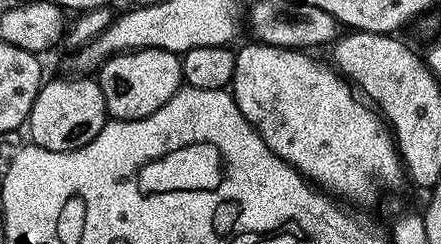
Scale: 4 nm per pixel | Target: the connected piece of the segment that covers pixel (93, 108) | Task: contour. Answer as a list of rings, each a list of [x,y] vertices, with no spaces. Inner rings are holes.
[[[48,78],[39,88],[25,124],[26,130],[31,130],[30,142],[34,146],[54,151],[81,149],[81,145],[89,145],[89,141],[93,141],[109,121],[105,93],[101,93],[98,78],[68,78]]]

